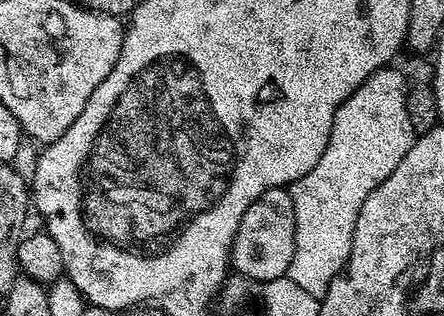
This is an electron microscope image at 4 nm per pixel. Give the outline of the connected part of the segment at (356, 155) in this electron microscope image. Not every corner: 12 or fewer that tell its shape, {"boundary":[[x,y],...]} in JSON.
{"boundary":[[377,70],[289,186],[287,276],[322,297],[361,206],[417,133],[408,78]]}

